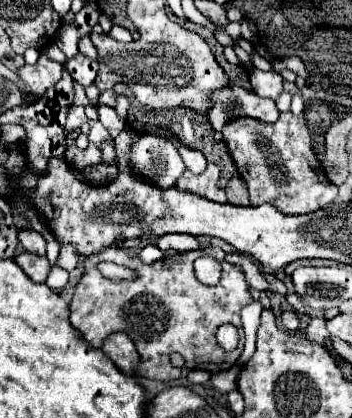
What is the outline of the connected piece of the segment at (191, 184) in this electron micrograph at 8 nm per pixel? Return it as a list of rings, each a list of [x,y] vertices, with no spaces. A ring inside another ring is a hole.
[[[208,164],[206,172],[204,174],[198,174],[198,176],[192,174],[190,170],[186,170],[184,176],[176,182],[176,188],[182,190],[182,192],[198,194],[198,196],[202,196],[206,200],[224,204],[226,202],[226,194],[218,186],[218,176],[220,176],[220,170],[218,170],[216,164]]]

